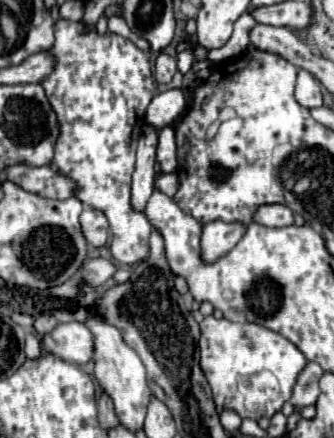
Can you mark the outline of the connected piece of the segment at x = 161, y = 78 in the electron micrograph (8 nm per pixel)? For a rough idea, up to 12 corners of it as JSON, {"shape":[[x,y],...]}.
{"shape":[[160,52],[154,62],[154,78],[166,84],[176,74],[176,60]]}

